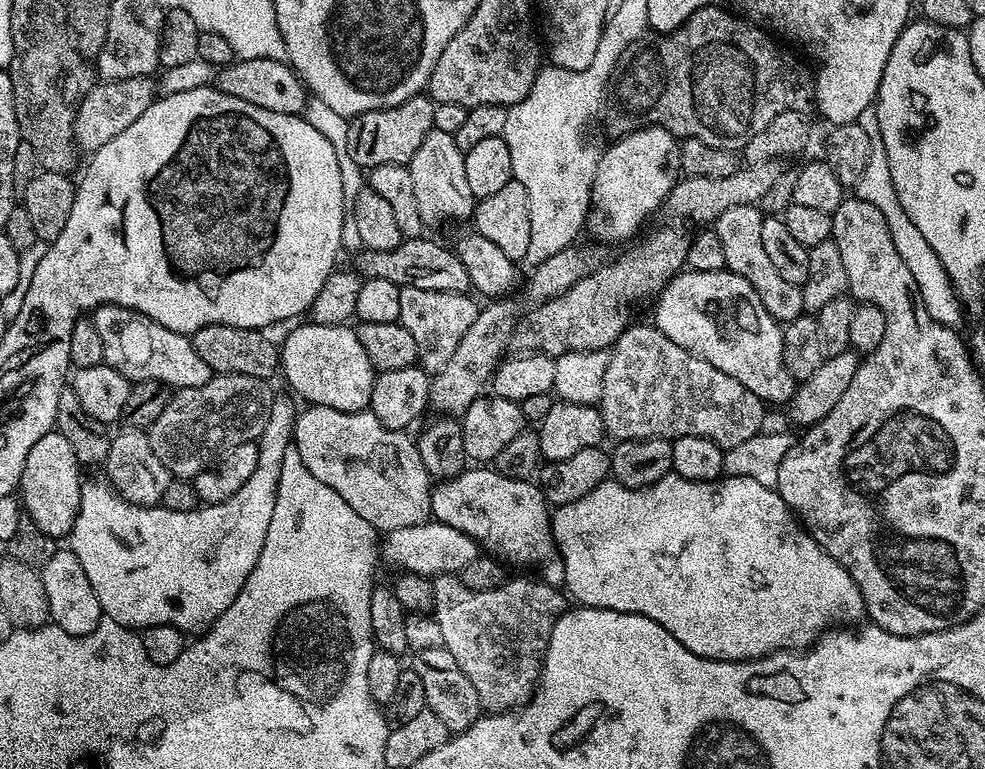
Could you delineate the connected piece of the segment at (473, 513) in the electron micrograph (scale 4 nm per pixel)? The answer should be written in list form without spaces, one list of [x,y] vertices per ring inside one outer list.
[[[468,466],[454,478],[441,480],[433,487],[432,516],[439,523],[454,526],[454,530],[462,530],[462,534],[474,538],[485,553],[499,558],[505,565],[533,568],[536,571],[533,573],[542,574],[544,583],[551,588],[564,588],[566,566],[562,562],[556,539],[552,537],[550,505],[542,494],[539,483],[531,479],[506,478],[506,474],[496,471],[492,466]]]

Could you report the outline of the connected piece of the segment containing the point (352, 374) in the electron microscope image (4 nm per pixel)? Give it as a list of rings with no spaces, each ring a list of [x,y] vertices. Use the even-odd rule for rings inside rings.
[[[297,323],[292,333],[279,345],[282,376],[288,379],[291,391],[308,400],[309,405],[321,404],[343,412],[363,412],[372,403],[372,391],[377,371],[372,367],[362,342],[358,342],[355,327],[348,324]]]

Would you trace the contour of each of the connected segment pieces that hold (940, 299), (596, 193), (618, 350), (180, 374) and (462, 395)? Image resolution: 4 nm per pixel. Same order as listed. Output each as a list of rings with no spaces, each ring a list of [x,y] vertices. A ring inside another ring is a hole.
[[[876,130],[870,135],[870,158],[866,158],[866,167],[862,169],[862,178],[854,185],[854,195],[862,198],[862,202],[870,202],[886,218],[886,226],[890,226],[890,238],[894,242],[894,250],[906,262],[910,274],[914,274],[916,289],[920,295],[920,303],[928,311],[928,316],[934,318],[947,328],[959,329],[964,320],[965,309],[960,303],[952,279],[946,274],[942,262],[934,250],[930,250],[930,242],[922,238],[918,226],[910,222],[906,210],[902,210],[902,202],[898,202],[898,194],[894,194],[894,182],[890,178],[890,158],[886,158],[886,146],[882,142],[882,134]],[[964,311],[964,312],[963,312]]]
[[[639,128],[611,143],[600,153],[586,225],[597,241],[605,240],[600,241],[605,245],[630,239],[651,218],[652,212],[659,208],[661,211],[670,190],[682,176],[680,145],[677,137],[664,128]]]
[[[633,323],[612,345],[608,352],[606,378],[602,378],[602,398],[598,407],[604,431],[609,437],[613,436],[613,441],[650,438],[673,441],[683,436],[697,436],[710,438],[725,450],[760,434],[766,411],[764,401],[750,394],[742,382],[730,378],[730,374],[722,374],[722,370],[690,354],[690,350],[682,350],[678,342],[670,342],[670,338],[666,338],[666,334],[662,334],[662,330],[651,323]]]
[[[103,304],[91,313],[90,319],[94,330],[98,330],[102,338],[104,363],[118,370],[118,374],[127,380],[157,380],[173,390],[179,390],[202,386],[214,374],[206,362],[198,358],[198,350],[194,350],[191,339],[185,333],[166,330],[166,326],[154,322],[154,318],[146,318],[146,314],[117,304]]]
[[[496,298],[479,309],[474,318],[474,322],[470,322],[470,330],[466,330],[466,334],[462,334],[462,342],[458,342],[458,346],[454,349],[454,354],[450,358],[450,362],[446,362],[446,366],[442,371],[435,373],[431,377],[432,385],[430,386],[430,394],[428,395],[428,405],[431,411],[445,416],[463,417],[465,410],[477,400],[479,396],[485,395],[486,389],[489,387],[493,374],[496,372],[496,365],[500,363],[505,355],[504,350],[512,344],[512,335],[516,329],[522,315],[522,307],[516,301],[516,298]]]

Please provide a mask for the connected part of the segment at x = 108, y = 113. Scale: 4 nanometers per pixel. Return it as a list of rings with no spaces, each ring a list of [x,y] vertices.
[[[139,76],[138,78],[126,78],[125,80],[106,80],[93,83],[91,90],[86,94],[86,98],[80,104],[80,109],[76,115],[76,125],[74,134],[77,145],[91,154],[98,151],[110,138],[118,138],[126,126],[138,122],[142,114],[152,101],[157,99],[158,84],[152,76]]]

